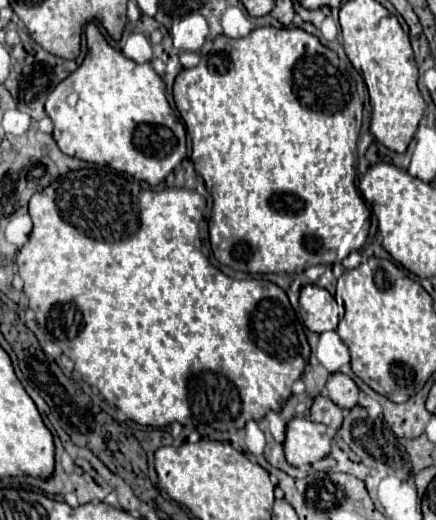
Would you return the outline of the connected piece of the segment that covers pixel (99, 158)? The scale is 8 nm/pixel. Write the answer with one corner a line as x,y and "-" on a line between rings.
89,22
85,28
87,36
87,56
81,66
71,72
57,88
47,96
45,112
53,120
53,138
59,144
61,152
67,156
111,166
117,172
127,172
137,180
143,180
151,186
157,186
167,178
169,172
185,158
185,126
173,112
165,96
165,82
153,70
151,62
137,64
125,58
119,50
115,50
95,22

